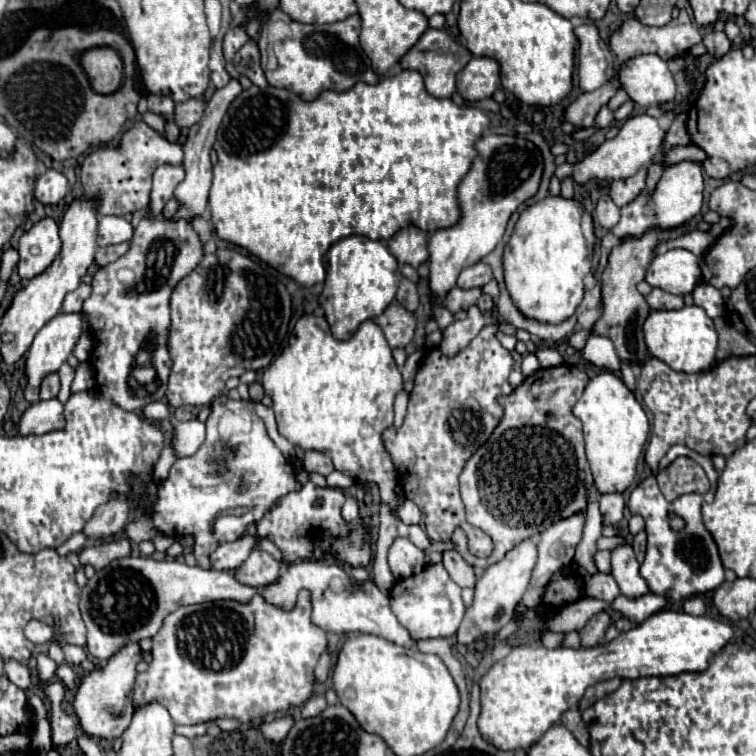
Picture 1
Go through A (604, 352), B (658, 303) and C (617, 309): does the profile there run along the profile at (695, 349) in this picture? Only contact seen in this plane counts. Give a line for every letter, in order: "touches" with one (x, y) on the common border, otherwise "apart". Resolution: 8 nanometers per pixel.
A: apart
B: touches (668, 309)
C: touches (643, 335)

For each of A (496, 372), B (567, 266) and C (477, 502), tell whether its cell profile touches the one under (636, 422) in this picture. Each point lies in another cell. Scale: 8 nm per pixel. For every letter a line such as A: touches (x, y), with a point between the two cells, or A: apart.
A: apart
B: apart
C: touches (582, 431)

